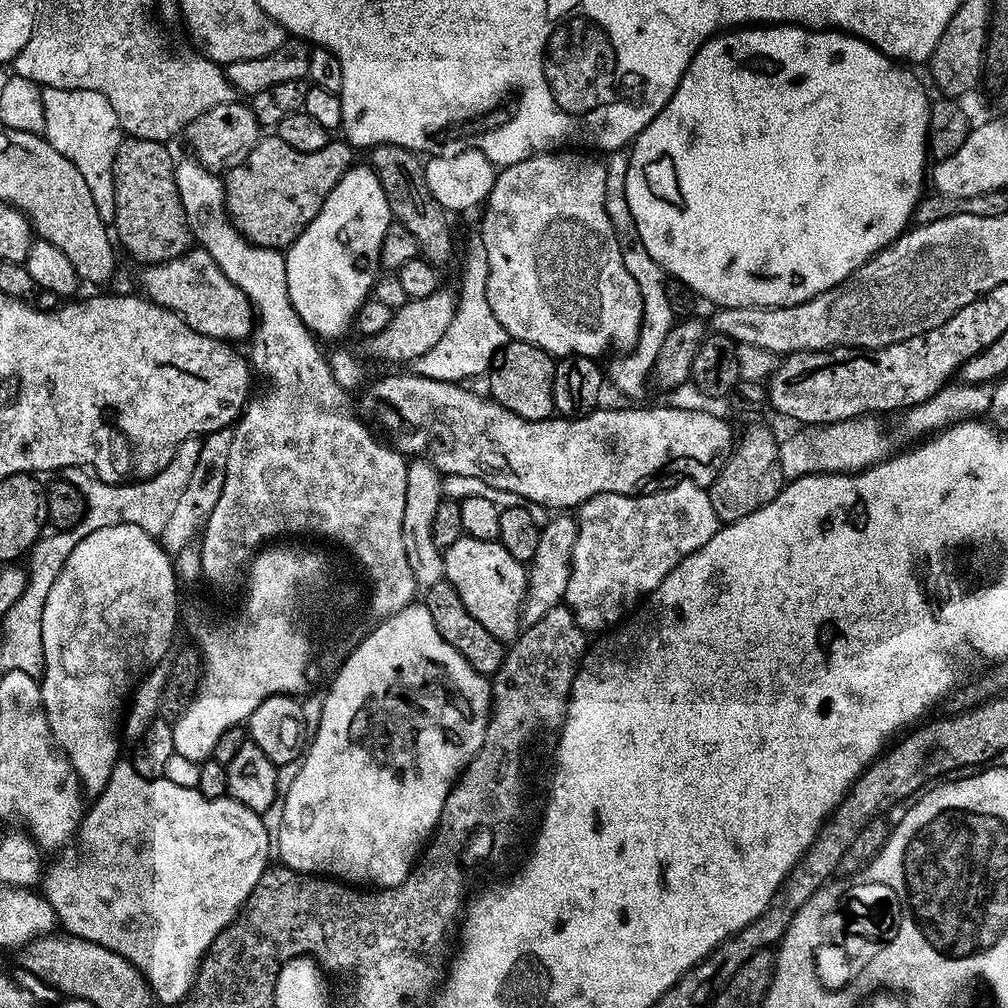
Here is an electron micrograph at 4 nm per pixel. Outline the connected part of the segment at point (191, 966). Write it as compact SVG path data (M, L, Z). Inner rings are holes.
M118 762L100 795L91 801L90 807L85 811L84 819L78 829L79 840L80 861L76 865L72 865L68 860L60 860L44 876L42 895L54 910L59 927L69 936L81 936L82 939L88 939L90 942L100 943L109 950L116 951L122 958L129 960L145 977L153 997L159 1003L160 1000L164 1004L176 1004L179 1000L187 1001L205 952L214 942L214 938L218 938L220 931L235 918L248 895L254 890L258 878L262 878L265 868L269 867L270 847L261 813L242 806L242 802L228 796L219 796L211 800L201 794L196 787L178 786L165 778L147 780L135 772L134 766L130 762Z

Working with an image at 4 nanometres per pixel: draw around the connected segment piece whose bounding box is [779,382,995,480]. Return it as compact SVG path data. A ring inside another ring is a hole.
M946 384L926 401L905 409L899 415L899 424L888 428L884 427L881 421L883 419L876 414L857 416L832 424L801 427L780 443L779 461L782 462L782 472L785 479L793 480L802 476L819 475L821 472L860 471L880 463L907 439L915 441L951 424L983 417L994 396L994 389L993 385L987 384Z

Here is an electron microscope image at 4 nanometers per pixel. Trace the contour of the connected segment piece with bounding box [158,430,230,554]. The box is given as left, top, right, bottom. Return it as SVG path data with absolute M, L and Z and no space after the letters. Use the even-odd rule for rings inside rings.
M224 430L209 432L203 437L204 444L201 443L199 445L200 453L196 459L190 482L186 486L186 490L182 490L182 494L174 506L174 514L170 514L170 522L166 522L166 526L161 530L158 537L165 552L176 554L181 550L187 549L187 544L192 539L195 541L203 533L205 526L207 526L208 516L214 510L214 506L222 494L222 486L226 478L229 439L229 433Z

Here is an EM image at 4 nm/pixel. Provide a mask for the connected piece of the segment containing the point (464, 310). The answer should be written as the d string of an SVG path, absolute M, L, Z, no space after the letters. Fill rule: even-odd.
M476 250L468 256L468 269L464 272L464 286L459 293L459 308L456 317L442 338L426 354L414 362L414 371L418 376L434 378L442 382L472 382L475 376L482 377L491 369L492 359L510 337L508 331L494 318L486 291L486 269L488 263L483 251Z

